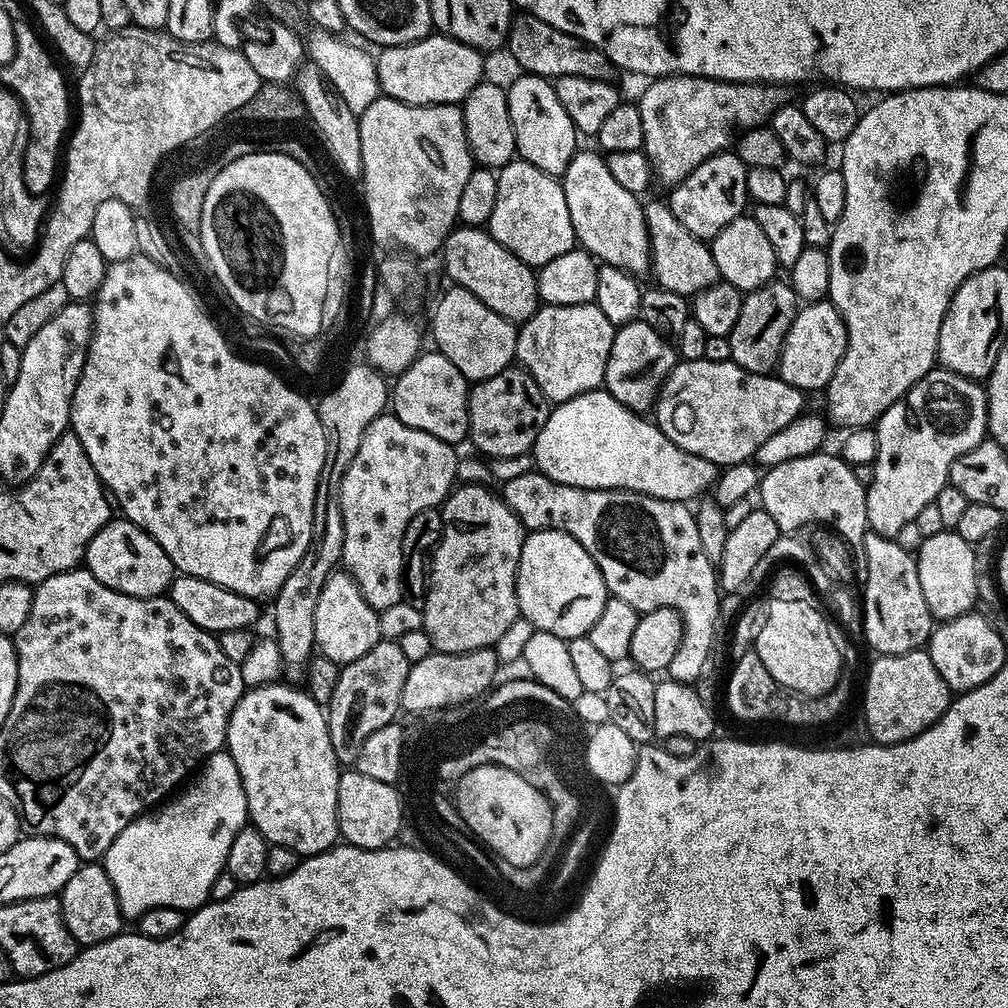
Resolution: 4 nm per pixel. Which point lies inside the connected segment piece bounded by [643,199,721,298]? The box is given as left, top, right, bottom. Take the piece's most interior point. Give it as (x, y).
(681, 262)

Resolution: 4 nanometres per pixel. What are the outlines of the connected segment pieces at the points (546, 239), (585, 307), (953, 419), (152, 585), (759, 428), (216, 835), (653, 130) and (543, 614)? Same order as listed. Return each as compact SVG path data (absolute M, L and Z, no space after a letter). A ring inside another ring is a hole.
M513 158L505 168L499 169L498 198L486 230L523 264L533 266L554 262L558 254L566 254L578 244L561 181L519 158Z
M541 303L529 320L519 325L516 333L515 363L525 368L538 382L538 390L553 405L566 403L576 395L599 389L606 374L606 358L614 342L617 325L602 314L596 303L558 306Z
M937 366L912 387L901 400L895 400L881 414L875 425L878 454L874 464L874 482L866 485L866 518L871 531L894 538L902 526L916 523L918 513L928 504L936 503L938 494L949 487L950 466L962 454L974 450L988 436L988 394L983 383L966 380L948 368Z
M113 518L104 525L84 551L83 563L88 572L102 582L102 586L110 586L122 594L130 594L138 598L163 596L171 589L174 569L166 550L146 534L134 522L123 518Z
M732 359L722 362L708 360L680 360L670 370L660 387L660 394L654 405L654 423L671 442L692 455L709 459L717 466L742 464L753 459L756 451L768 438L773 437L784 426L790 426L805 411L806 393L790 386L790 382L776 374L748 372Z
M227 750L210 754L201 763L191 783L179 795L131 820L126 830L122 830L122 834L118 834L118 838L114 838L114 842L110 842L104 851L102 863L110 878L110 886L114 886L114 894L125 921L139 921L146 910L162 906L170 906L188 914L209 903L214 878L225 871L224 863L230 854L230 846L249 820L246 790L242 790L242 774L238 774L234 758L230 758Z
M662 76L649 84L652 85L638 99L644 139L642 151L652 163L653 177L667 186L681 184L706 158L725 151L741 130L767 125L775 112L790 100L789 89L783 84L735 84L733 80L711 80L705 76Z
M553 528L532 530L525 535L516 571L516 597L519 615L530 621L533 629L567 641L587 636L590 626L598 622L609 595L594 558L586 554L582 542Z

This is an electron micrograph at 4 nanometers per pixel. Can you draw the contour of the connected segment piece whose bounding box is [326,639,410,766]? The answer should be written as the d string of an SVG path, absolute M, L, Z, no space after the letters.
M386 639L366 650L362 658L341 667L338 686L334 686L334 698L330 698L326 706L330 742L341 765L355 765L366 738L370 738L374 730L382 730L382 726L397 719L396 712L401 711L402 685L406 682L409 667L400 643Z

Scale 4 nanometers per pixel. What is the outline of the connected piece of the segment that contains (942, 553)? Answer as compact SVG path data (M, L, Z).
M945 530L924 537L920 548L914 553L918 566L918 582L922 586L922 598L926 598L926 606L930 610L933 621L953 620L962 614L973 611L976 605L976 552L977 549L966 542L955 530Z

